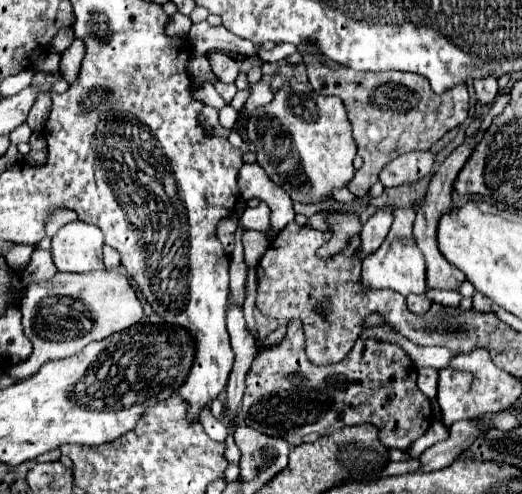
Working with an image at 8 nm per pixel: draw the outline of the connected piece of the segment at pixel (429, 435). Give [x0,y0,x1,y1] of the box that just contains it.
[408,420,448,458]

